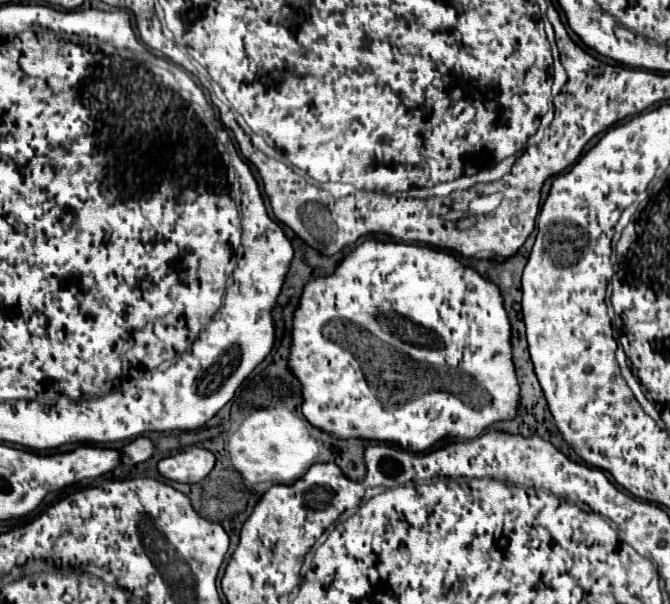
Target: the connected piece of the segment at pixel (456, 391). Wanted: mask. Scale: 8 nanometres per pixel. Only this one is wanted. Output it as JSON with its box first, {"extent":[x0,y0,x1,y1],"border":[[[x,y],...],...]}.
{"extent":[286,239,520,453],"border":[[[366,239],[338,263],[332,275],[310,277],[304,283],[304,291],[300,295],[298,307],[294,309],[294,321],[292,321],[292,331],[290,331],[290,337],[292,337],[290,355],[286,363],[288,363],[288,371],[300,383],[302,415],[310,421],[310,425],[320,429],[322,433],[334,439],[368,439],[368,441],[396,443],[410,453],[422,453],[446,437],[474,439],[486,427],[500,423],[500,421],[512,421],[518,417],[520,385],[518,385],[514,363],[512,363],[512,343],[510,343],[512,331],[510,329],[512,327],[510,327],[508,313],[504,309],[500,287],[484,279],[478,271],[466,269],[452,253],[436,251],[426,245],[420,247],[420,245],[406,245],[406,243],[394,243],[394,241]]]}

